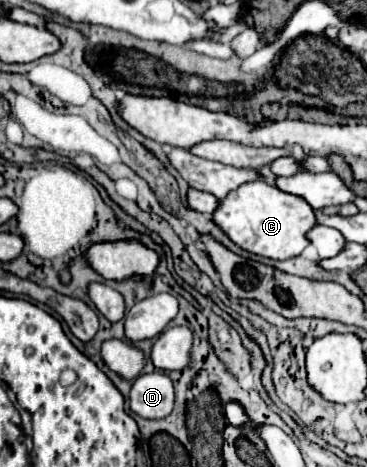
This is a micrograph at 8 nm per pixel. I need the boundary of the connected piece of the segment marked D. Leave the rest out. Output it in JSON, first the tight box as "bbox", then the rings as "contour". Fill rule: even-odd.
{"bbox":[131,372,173,418],"contour":[[[163,372],[141,374],[131,386],[131,410],[141,418],[165,418],[173,410],[173,382]]]}

